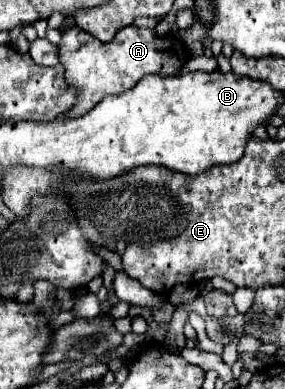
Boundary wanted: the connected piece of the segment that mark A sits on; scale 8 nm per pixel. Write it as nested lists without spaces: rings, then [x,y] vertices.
[[[74,25],[62,33],[62,43],[58,49],[60,63],[66,69],[66,83],[80,89],[76,105],[64,117],[86,115],[106,95],[126,93],[148,73],[176,75],[188,59],[186,47],[176,37],[158,37],[152,29],[138,29],[134,25],[120,29],[110,43],[96,41],[92,35]]]

